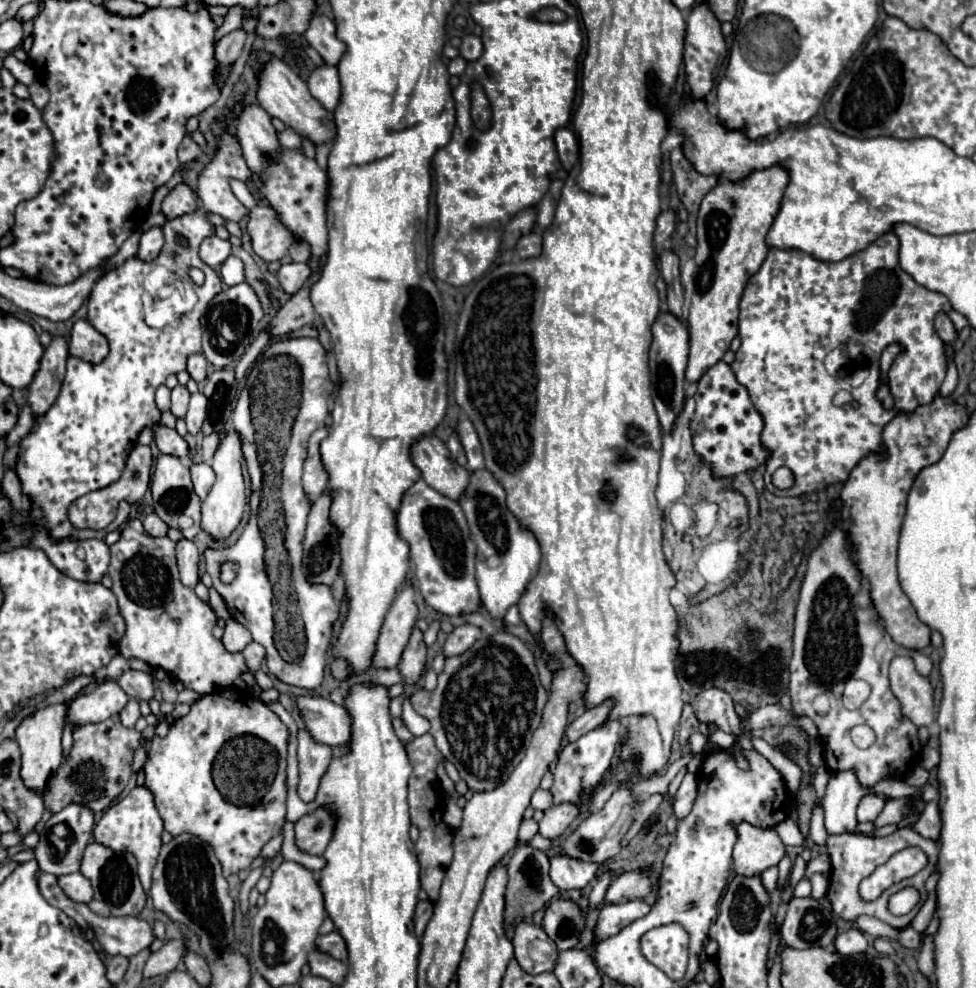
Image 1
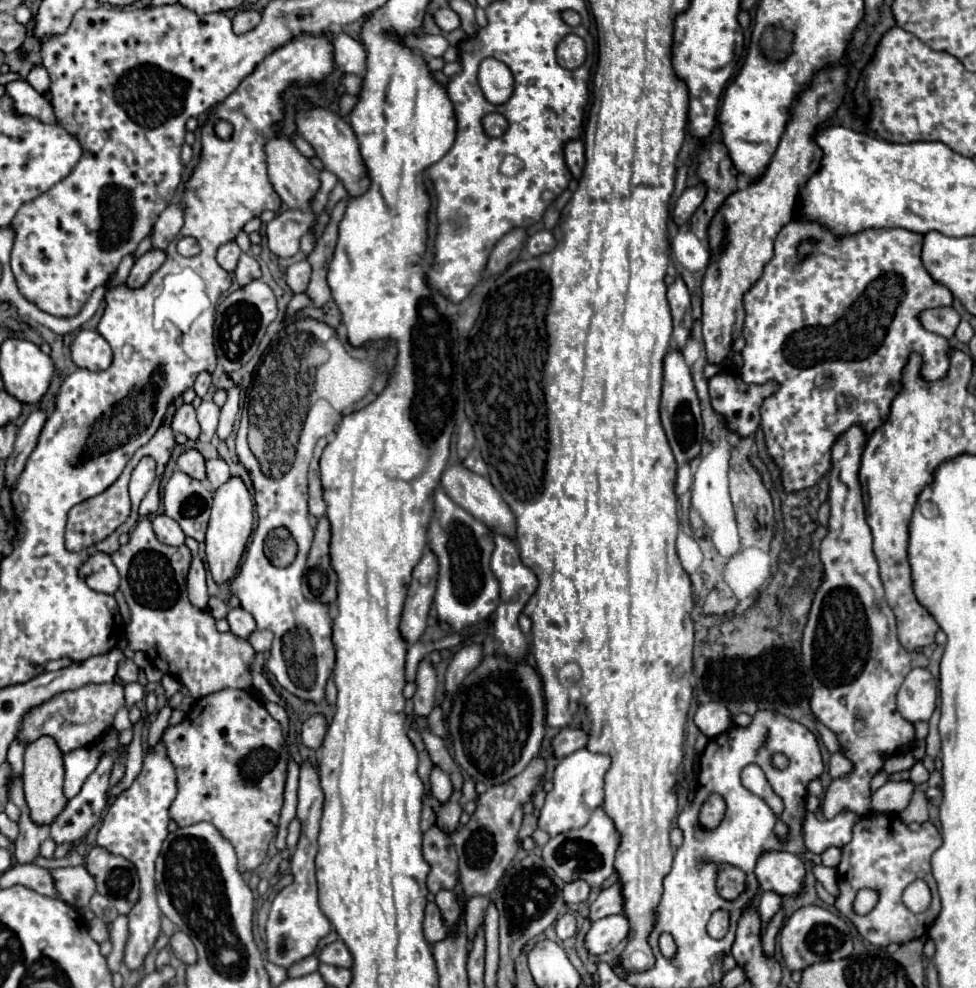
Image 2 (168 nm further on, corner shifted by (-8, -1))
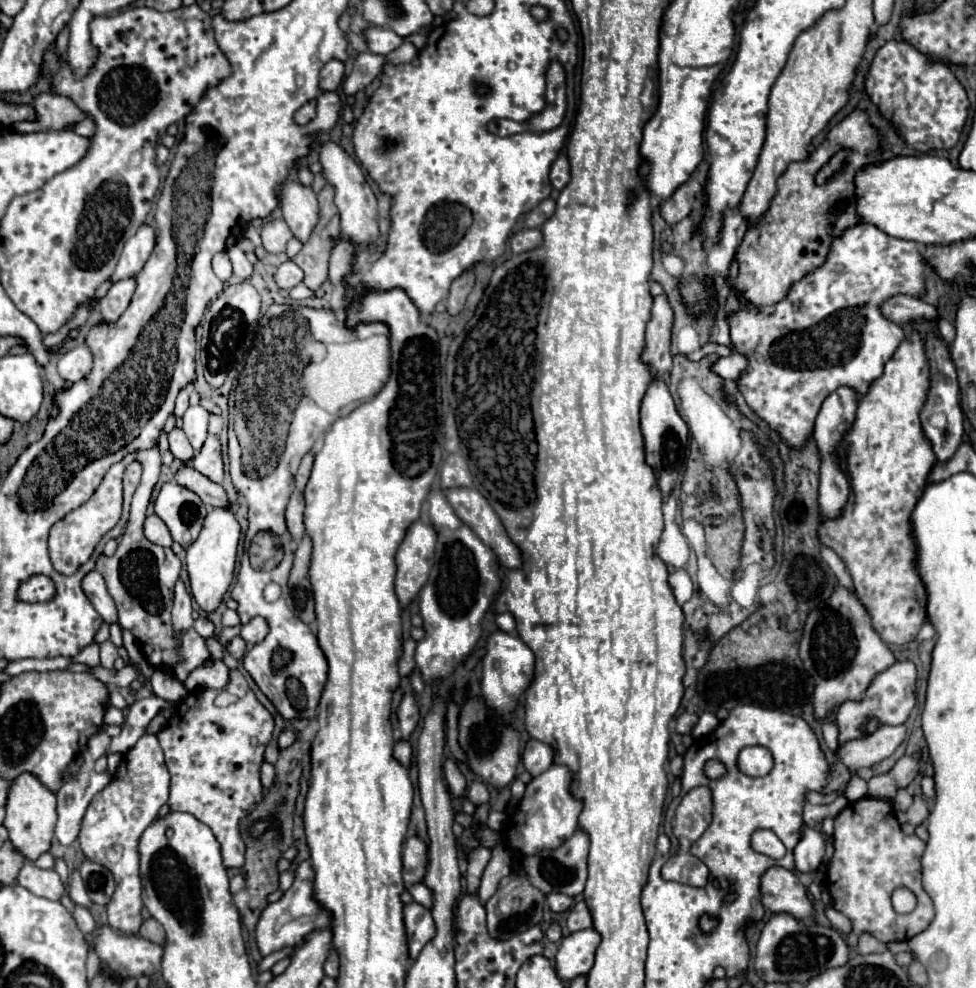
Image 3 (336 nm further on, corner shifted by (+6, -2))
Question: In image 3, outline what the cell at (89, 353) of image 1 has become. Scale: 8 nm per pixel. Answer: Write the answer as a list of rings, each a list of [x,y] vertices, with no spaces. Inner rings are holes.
[[[78,344],[68,352],[62,352],[58,358],[58,372],[68,382],[74,384],[92,370],[92,354],[86,344]]]

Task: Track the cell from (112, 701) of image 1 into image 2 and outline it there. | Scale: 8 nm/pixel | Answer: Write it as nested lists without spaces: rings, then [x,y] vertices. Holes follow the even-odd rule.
[[[118,681],[112,683],[100,683],[100,685],[84,685],[74,691],[60,693],[52,697],[50,701],[42,703],[40,707],[34,707],[26,717],[18,731],[18,737],[24,743],[32,743],[42,735],[50,735],[56,739],[62,753],[68,753],[76,747],[92,745],[106,733],[106,729],[112,727],[116,711],[124,705],[124,685]]]

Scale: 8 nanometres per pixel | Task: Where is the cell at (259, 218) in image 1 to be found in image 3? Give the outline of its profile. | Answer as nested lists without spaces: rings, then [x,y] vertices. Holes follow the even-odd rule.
[[[276,218],[276,220],[270,220],[264,224],[260,236],[262,236],[264,248],[272,254],[278,254],[278,252],[286,250],[286,242],[292,238],[292,232],[282,218]]]

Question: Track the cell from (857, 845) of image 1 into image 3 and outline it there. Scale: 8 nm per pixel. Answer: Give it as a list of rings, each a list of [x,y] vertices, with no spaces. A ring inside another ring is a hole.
[[[860,798],[850,802],[834,818],[834,856],[828,864],[826,888],[832,896],[834,910],[846,914],[852,920],[852,932],[848,944],[854,948],[862,932],[874,934],[880,942],[910,940],[914,934],[926,930],[934,918],[934,906],[930,896],[922,888],[920,858],[926,842],[918,836],[906,836],[896,820],[894,806],[884,798]],[[896,888],[908,888],[918,898],[918,906],[908,916],[896,914],[890,904],[890,896]]]

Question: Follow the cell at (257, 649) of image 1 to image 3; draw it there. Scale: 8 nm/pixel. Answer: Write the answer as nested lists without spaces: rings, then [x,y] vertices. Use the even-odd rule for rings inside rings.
[[[252,618],[248,624],[242,626],[242,632],[240,632],[240,636],[250,644],[262,642],[266,634],[268,634],[268,622],[264,618]]]

